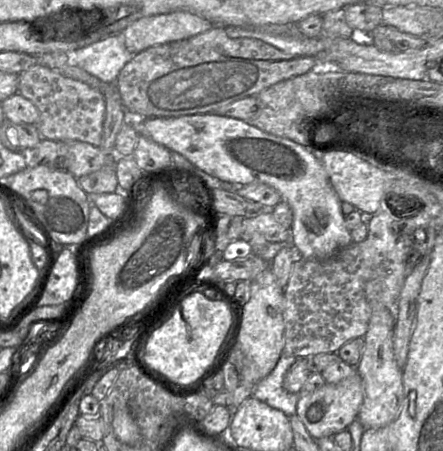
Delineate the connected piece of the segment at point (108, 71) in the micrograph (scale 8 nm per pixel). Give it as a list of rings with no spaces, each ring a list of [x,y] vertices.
[[[122,32],[67,53],[70,65],[78,66],[109,84],[115,84],[120,71],[134,55],[137,54],[126,49]]]

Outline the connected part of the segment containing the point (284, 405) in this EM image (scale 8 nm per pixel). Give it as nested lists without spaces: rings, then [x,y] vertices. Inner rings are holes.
[[[283,353],[275,368],[256,384],[251,397],[282,411],[288,417],[296,415],[300,394],[286,391],[283,387],[283,380],[297,359],[294,356]]]

